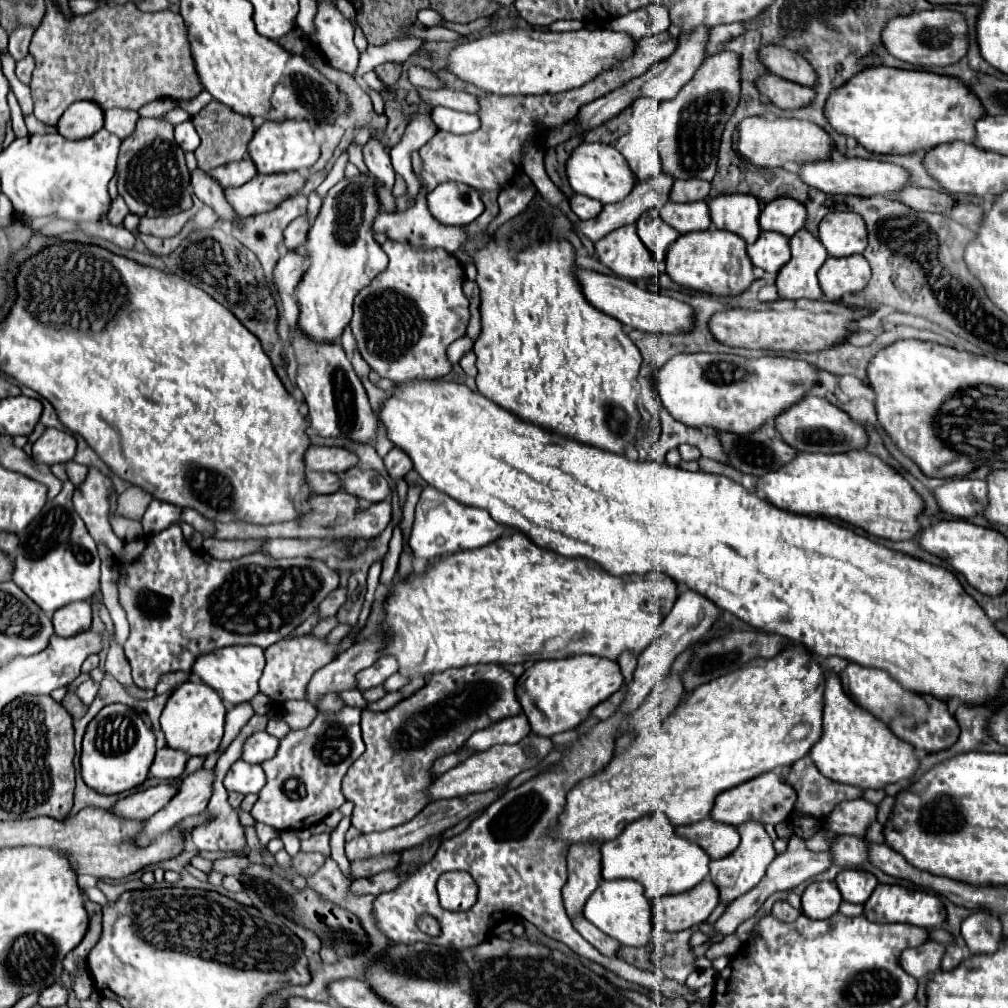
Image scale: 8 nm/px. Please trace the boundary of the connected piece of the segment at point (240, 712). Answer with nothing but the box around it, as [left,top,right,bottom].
[222,702,254,748]

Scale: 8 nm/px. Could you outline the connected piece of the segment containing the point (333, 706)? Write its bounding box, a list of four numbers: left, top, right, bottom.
[316,694,344,714]

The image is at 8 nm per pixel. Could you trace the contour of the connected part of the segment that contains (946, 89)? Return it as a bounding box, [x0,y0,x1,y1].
[826,68,984,154]

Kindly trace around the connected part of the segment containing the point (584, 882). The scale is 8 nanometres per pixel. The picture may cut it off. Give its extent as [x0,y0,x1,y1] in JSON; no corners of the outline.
[562,842,602,916]

